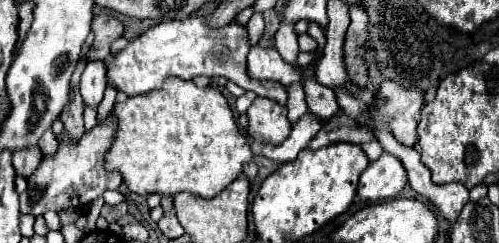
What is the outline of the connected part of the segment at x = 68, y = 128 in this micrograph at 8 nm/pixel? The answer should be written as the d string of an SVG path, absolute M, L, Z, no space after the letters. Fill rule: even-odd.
M81 64L75 68L73 72L73 78L71 78L71 100L67 102L67 106L63 108L61 112L61 122L63 122L63 130L73 136L73 140L79 140L85 132L83 128L83 100L81 100L81 94L79 94L79 76L81 76L83 68Z

